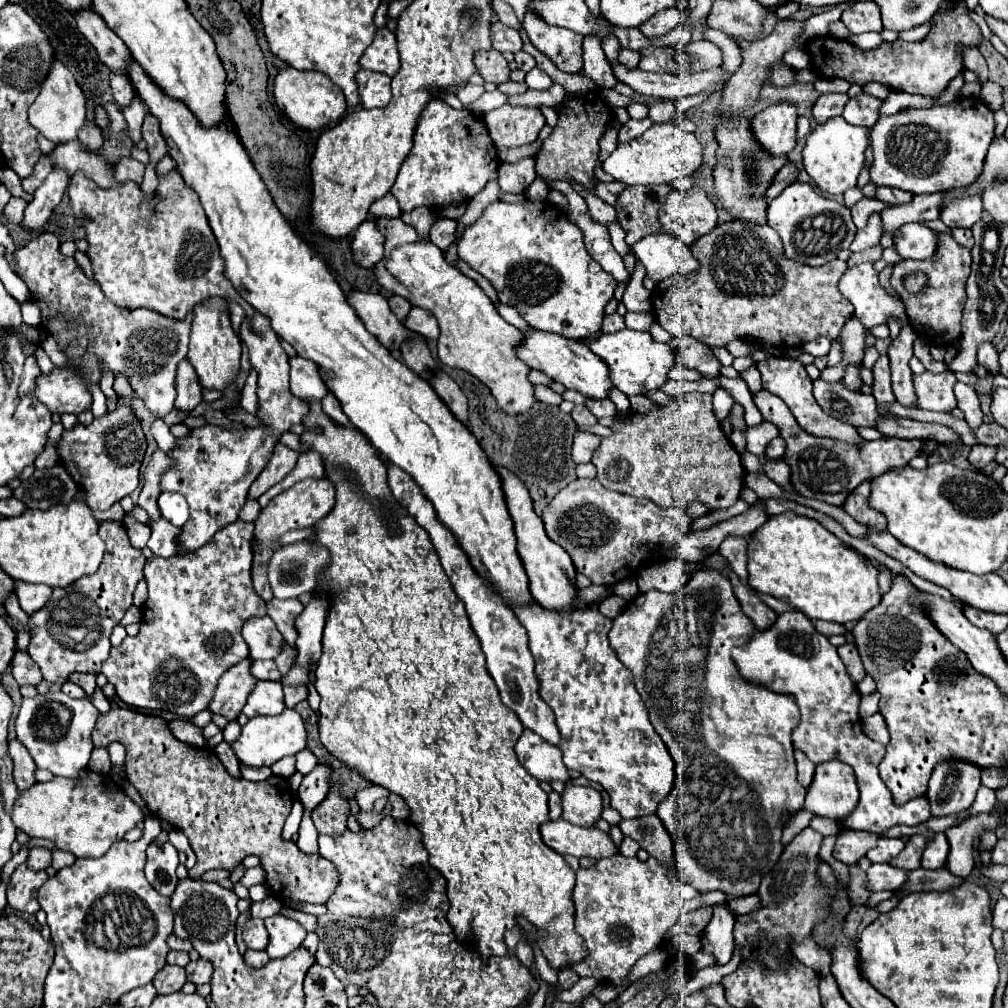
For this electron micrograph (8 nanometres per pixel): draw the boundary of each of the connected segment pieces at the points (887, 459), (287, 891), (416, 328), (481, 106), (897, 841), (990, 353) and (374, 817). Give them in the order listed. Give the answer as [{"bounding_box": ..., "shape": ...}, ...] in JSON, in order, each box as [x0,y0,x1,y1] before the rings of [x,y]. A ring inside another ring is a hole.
[{"bounding_box":[753,390,921,506],"shape":[[[761,390],[753,396],[757,408],[761,410],[763,418],[777,424],[781,438],[787,442],[787,450],[783,460],[791,464],[791,482],[793,488],[805,496],[829,502],[833,506],[843,506],[845,498],[859,486],[859,482],[873,480],[895,466],[905,466],[911,458],[915,458],[921,450],[921,440],[901,440],[901,438],[885,438],[877,442],[865,442],[865,446],[849,446],[845,442],[837,442],[833,438],[817,438],[797,424],[789,408],[767,390]]]},{"bounding_box":[93,708,339,904],"shape":[[[111,708],[107,714],[99,714],[99,720],[93,730],[93,744],[107,746],[109,742],[121,742],[127,750],[127,778],[141,794],[147,810],[169,822],[175,830],[181,830],[197,856],[197,864],[189,870],[189,878],[197,880],[203,872],[211,868],[221,868],[233,872],[243,858],[255,854],[261,858],[265,868],[265,882],[271,888],[271,894],[281,902],[307,902],[307,904],[327,904],[333,896],[335,888],[339,886],[339,870],[333,862],[325,860],[319,854],[305,854],[293,840],[285,840],[283,824],[293,806],[293,792],[287,786],[287,780],[281,776],[271,776],[263,782],[251,782],[245,778],[235,778],[227,772],[223,762],[217,758],[215,752],[205,748],[195,748],[187,742],[181,742],[173,736],[169,722],[161,716],[141,714],[133,708]]]},{"bounding_box":[403,308,439,340],"shape":[[[413,308],[413,310],[409,312],[409,316],[405,318],[403,324],[405,324],[409,330],[413,330],[413,332],[423,334],[425,338],[431,338],[431,340],[437,340],[437,338],[439,338],[437,320],[435,320],[435,316],[433,316],[429,310]]]},{"bounding_box":[475,90,507,112],"shape":[[[499,90],[495,92],[487,92],[483,98],[479,98],[475,102],[475,112],[489,112],[493,108],[499,108],[499,106],[505,106],[507,104],[507,96],[501,94]]]},{"bounding_box":[867,838,905,862],"shape":[[[879,838],[877,846],[867,852],[867,858],[871,862],[891,862],[903,848],[905,842],[901,838]]]},{"bounding_box":[977,342,1001,376],"shape":[[[985,342],[985,346],[981,346],[981,350],[977,352],[977,360],[981,366],[985,366],[993,376],[1001,374],[1001,366],[999,366],[999,354],[995,350],[993,344]]]},{"bounding_box":[357,812,383,828],"shape":[[[359,812],[359,816],[357,816],[357,820],[359,820],[359,824],[363,826],[363,828],[373,828],[375,824],[379,824],[381,820],[383,820],[383,812],[381,814],[375,814],[375,812],[371,812],[371,814],[367,814],[367,812]]]}]

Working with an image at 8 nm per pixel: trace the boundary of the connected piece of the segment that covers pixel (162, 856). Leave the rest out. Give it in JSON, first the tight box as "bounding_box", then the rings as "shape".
{"bounding_box":[145,844,179,896],"shape":[[[173,844],[165,846],[149,846],[147,848],[147,864],[145,864],[145,878],[149,884],[163,896],[173,896],[179,878],[175,874],[179,866],[177,850]]]}

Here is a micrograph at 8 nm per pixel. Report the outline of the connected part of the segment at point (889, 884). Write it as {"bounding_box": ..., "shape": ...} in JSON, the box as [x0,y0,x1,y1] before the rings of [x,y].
{"bounding_box":[867,864,907,892],"shape":[[[873,864],[869,870],[867,870],[867,876],[869,876],[869,888],[873,892],[879,892],[879,890],[899,890],[899,886],[905,884],[907,880],[907,874],[905,870],[901,868],[895,868],[891,864]]]}

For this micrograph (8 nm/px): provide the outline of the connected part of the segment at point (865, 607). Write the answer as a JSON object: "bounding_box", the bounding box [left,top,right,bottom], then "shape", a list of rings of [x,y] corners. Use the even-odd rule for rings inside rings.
{"bounding_box":[747,512,881,624],"shape":[[[793,512],[771,516],[763,526],[759,526],[751,534],[751,540],[747,546],[747,570],[749,570],[751,588],[791,604],[793,608],[807,614],[811,620],[819,618],[819,620],[845,624],[849,620],[859,620],[881,602],[879,584],[877,584],[879,572],[871,564],[871,560],[867,560],[863,554],[859,554],[857,550],[841,542],[817,520],[807,516],[797,516]]]}

